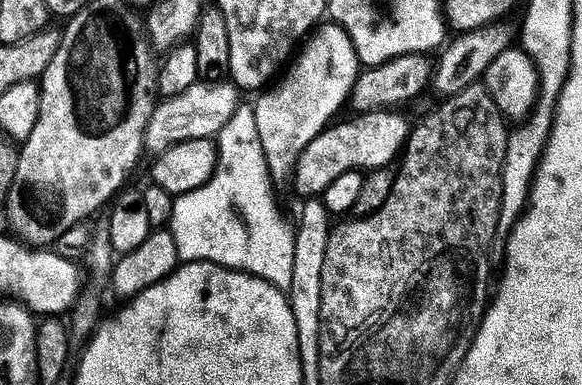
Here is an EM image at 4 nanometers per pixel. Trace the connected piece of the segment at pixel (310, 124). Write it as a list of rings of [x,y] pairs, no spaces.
[[[322,23],[301,46],[281,80],[269,91],[263,92],[259,101],[253,102],[256,131],[260,131],[260,143],[264,143],[264,155],[268,159],[270,176],[275,182],[289,182],[293,178],[294,169],[308,143],[330,128],[337,118],[334,116],[342,108],[347,108],[359,72],[356,47],[349,35],[336,24]]]

